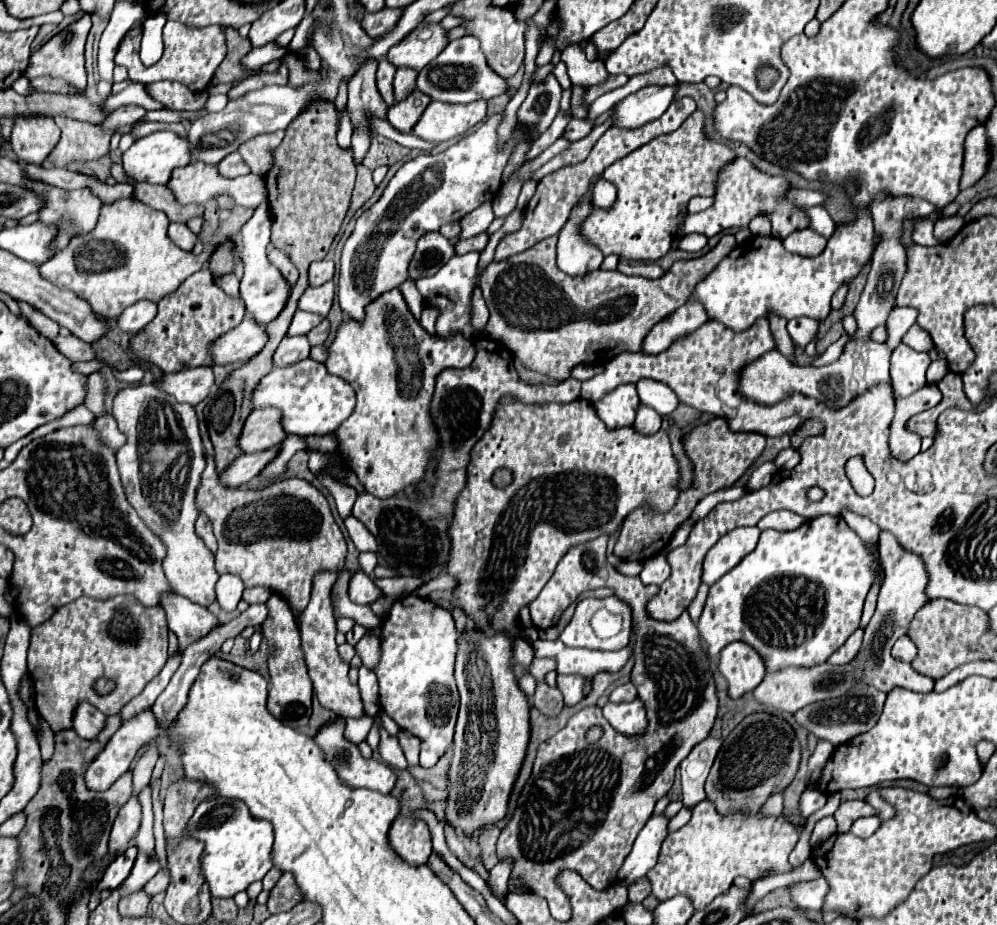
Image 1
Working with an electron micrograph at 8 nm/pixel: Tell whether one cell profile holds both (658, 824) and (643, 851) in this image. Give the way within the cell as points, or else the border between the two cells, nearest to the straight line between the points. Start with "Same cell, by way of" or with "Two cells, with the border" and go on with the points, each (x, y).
Same cell, by way of (648, 838)

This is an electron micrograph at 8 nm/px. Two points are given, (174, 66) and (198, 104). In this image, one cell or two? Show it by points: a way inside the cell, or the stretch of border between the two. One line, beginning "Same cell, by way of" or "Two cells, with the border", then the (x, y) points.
Two cells, with the border (145, 83), (176, 81), (181, 83), (181, 85), (187, 86), (190, 90), (192, 90), (192, 92), (195, 93), (206, 90)

